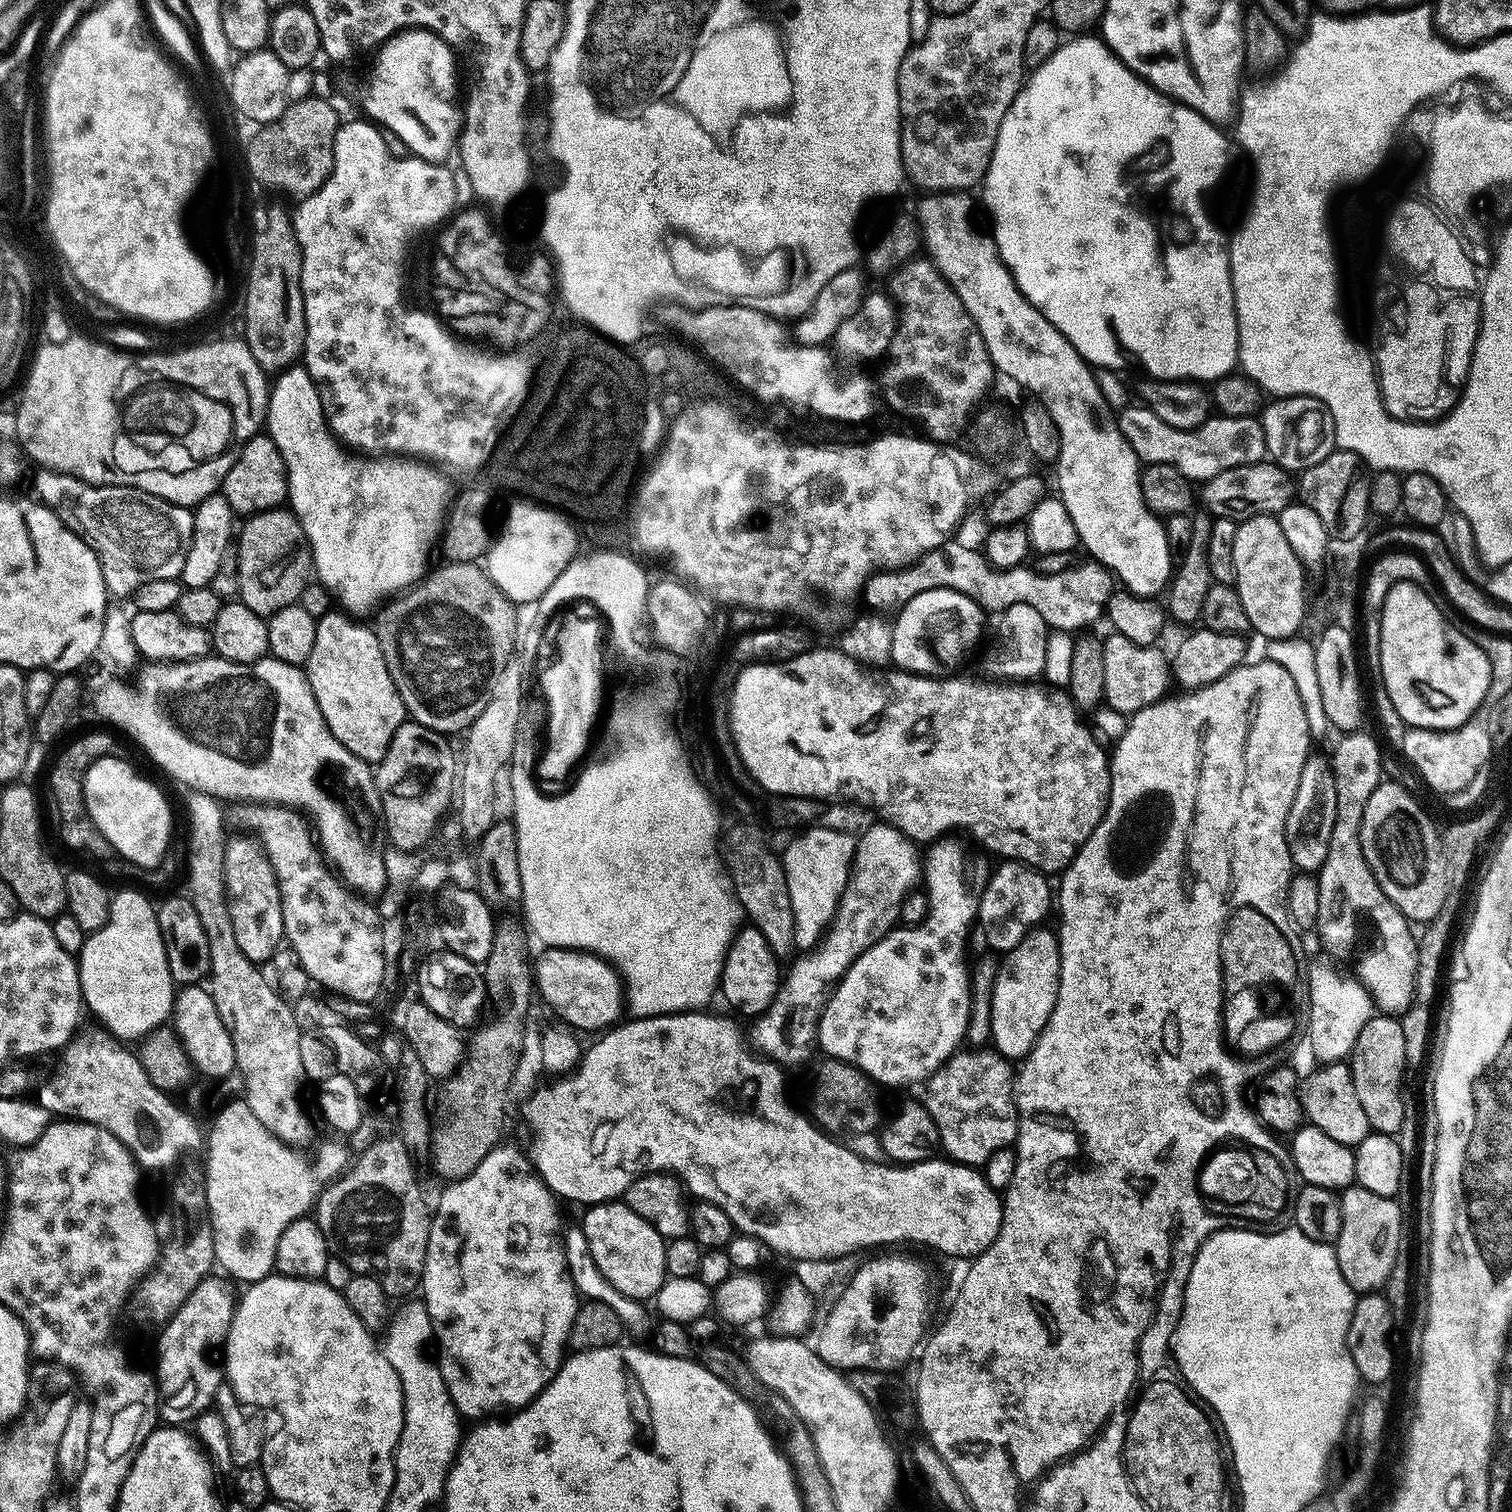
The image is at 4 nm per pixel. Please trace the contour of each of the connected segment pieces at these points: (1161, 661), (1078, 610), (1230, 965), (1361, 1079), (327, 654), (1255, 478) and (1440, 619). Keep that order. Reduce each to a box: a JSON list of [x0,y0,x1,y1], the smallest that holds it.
[[1103,634,1170,714],[867,542,1114,634],[1220,907,1298,994],[1350,1014,1408,1136],[306,612,404,766],[1201,460,1296,522],[1378,582,1490,728]]

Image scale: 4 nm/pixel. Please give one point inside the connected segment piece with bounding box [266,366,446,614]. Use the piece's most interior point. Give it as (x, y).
(370, 523)

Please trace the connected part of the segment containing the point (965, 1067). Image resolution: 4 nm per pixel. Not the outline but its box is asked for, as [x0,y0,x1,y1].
[922,1051,1020,1166]

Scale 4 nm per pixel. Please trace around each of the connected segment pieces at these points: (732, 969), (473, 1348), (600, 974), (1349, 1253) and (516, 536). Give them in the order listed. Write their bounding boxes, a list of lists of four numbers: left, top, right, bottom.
[[719,926,782,1018],[422,1142,578,1421],[534,948,626,1032],[1335,1186,1406,1294],[486,502,578,606]]

